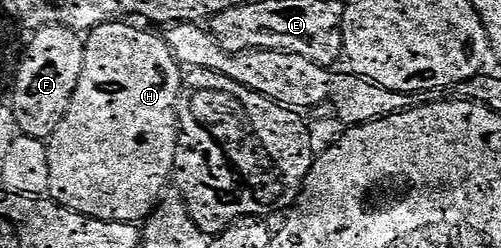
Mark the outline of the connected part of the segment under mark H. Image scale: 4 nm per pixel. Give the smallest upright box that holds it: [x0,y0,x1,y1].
[47,22,182,225]

